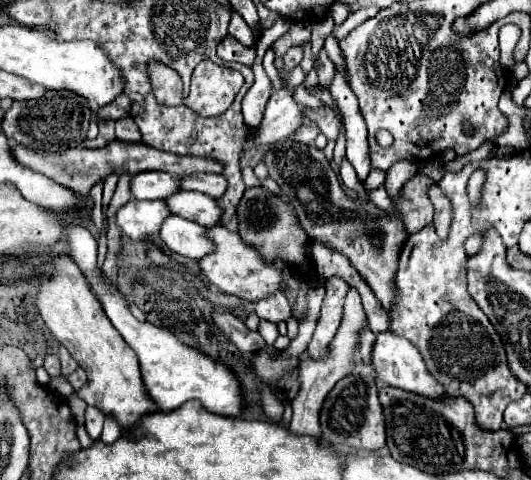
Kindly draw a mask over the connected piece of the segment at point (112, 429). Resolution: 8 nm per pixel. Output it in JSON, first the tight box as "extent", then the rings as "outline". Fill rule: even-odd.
{"extent":[101,415,121,443],"outline":[[[107,415],[105,417],[105,427],[103,427],[103,433],[101,433],[101,441],[113,443],[119,437],[121,437],[121,425],[117,423],[117,419],[113,415]]]}

